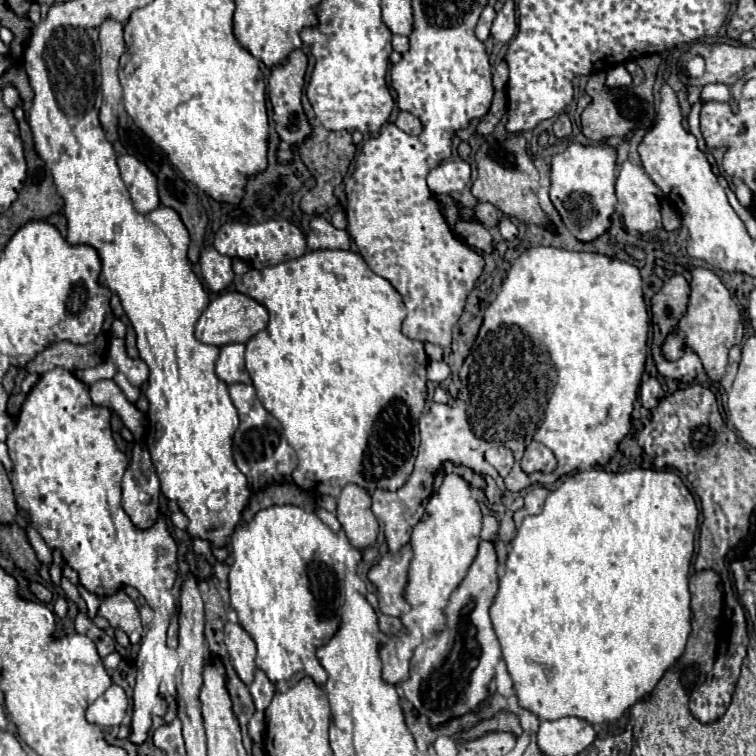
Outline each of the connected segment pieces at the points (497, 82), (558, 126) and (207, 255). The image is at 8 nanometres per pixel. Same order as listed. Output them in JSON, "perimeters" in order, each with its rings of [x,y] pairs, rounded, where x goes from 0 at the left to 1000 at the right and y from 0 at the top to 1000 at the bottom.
{"perimeters":[[[[661,79],[661,85],[653,90],[653,116],[664,119],[672,108],[672,82]]],[[[741,151],[741,153],[735,156],[735,161],[733,161],[733,177],[735,177],[738,183],[749,183],[749,180],[754,180],[754,175],[757,175],[754,156],[751,156],[749,151]]],[[[272,325],[265,336],[265,354],[272,378],[280,386],[294,386],[310,368],[307,341],[286,333],[283,325]]]]}

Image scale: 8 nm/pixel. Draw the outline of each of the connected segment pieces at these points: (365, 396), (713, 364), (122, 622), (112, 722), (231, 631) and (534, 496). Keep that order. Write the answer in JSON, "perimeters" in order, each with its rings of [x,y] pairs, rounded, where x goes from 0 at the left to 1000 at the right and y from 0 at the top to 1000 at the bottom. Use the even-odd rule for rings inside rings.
{"perimeters":[[[[407,331],[402,339],[384,344],[384,347],[373,347],[373,349],[354,352],[347,357],[331,356],[323,365],[317,365],[312,370],[312,384],[333,392],[339,399],[349,402],[349,407],[357,415],[354,431],[325,452],[325,487],[331,492],[331,500],[333,500],[333,508],[339,513],[344,532],[365,556],[370,556],[378,582],[389,593],[389,598],[397,608],[394,624],[399,624],[399,627],[392,627],[392,638],[402,648],[405,648],[405,640],[415,640],[415,646],[421,646],[421,648],[415,648],[418,653],[437,653],[437,656],[447,656],[452,643],[460,638],[476,640],[489,651],[497,646],[526,648],[529,643],[534,643],[534,638],[545,627],[550,598],[556,590],[553,556],[558,550],[558,542],[561,542],[563,526],[566,526],[566,516],[563,516],[566,500],[563,500],[563,463],[561,463],[558,452],[542,450],[529,439],[532,423],[537,418],[537,405],[534,405],[526,384],[519,378],[519,373],[495,362],[487,354],[484,344],[474,333],[466,333],[466,331]]],[[[918,354],[913,378],[915,378],[915,392],[913,392],[910,413],[907,413],[905,423],[899,426],[899,434],[894,439],[889,439],[889,444],[884,444],[884,450],[878,452],[876,466],[878,466],[878,471],[884,471],[884,476],[897,476],[902,471],[902,455],[907,452],[926,471],[939,503],[950,505],[958,497],[966,460],[981,452],[981,444],[984,444],[981,418],[966,392],[963,381],[955,376],[955,370],[942,357]]],[[[159,780],[151,788],[138,791],[138,796],[130,804],[130,812],[138,815],[148,831],[159,831],[169,839],[172,849],[185,849],[188,841],[188,823],[183,815],[180,799]]],[[[151,905],[148,910],[143,910],[143,915],[138,915],[138,921],[132,921],[124,931],[119,931],[119,937],[114,939],[114,950],[116,955],[132,960],[156,960],[161,958],[169,934],[172,931],[164,913]]],[[[299,823],[296,828],[296,849],[302,854],[307,878],[315,889],[315,894],[331,905],[336,897],[336,886],[339,886],[339,852],[333,847],[333,841],[315,825],[315,823]]],[[[720,643],[701,646],[696,651],[696,656],[693,656],[693,672],[688,677],[683,677],[683,690],[688,690],[698,680],[712,680],[717,675],[717,669],[720,669],[722,656],[725,656],[725,646],[720,646]]]]}

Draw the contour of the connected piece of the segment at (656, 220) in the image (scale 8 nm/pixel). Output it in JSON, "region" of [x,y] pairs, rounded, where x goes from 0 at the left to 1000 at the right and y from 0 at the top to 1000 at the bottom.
{"region":[[[828,212],[820,220],[815,238],[817,272],[825,299],[841,307],[862,307],[876,296],[870,246],[857,235],[849,220]]]}

